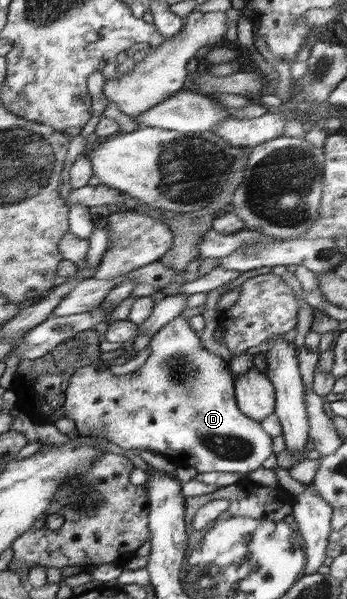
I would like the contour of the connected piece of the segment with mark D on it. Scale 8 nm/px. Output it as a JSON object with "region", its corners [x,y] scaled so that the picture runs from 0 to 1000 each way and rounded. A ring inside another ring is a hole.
{"region":[[[507,528],[438,561],[424,581],[432,591],[421,604],[392,621],[357,628],[331,628],[311,611],[288,619],[259,609],[231,614],[202,634],[184,674],[138,705],[207,698],[216,715],[242,726],[297,728],[363,753],[444,753],[499,770],[507,780],[559,781],[571,790],[695,788],[712,793],[749,783],[761,770],[790,760],[787,728],[738,699],[706,693],[674,668],[674,628],[657,618],[657,608],[582,578],[576,561],[542,541],[542,531]]]}

